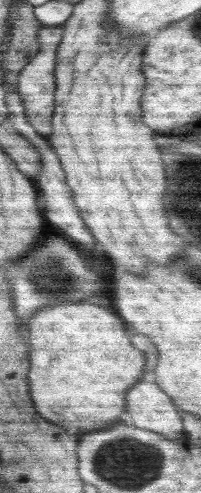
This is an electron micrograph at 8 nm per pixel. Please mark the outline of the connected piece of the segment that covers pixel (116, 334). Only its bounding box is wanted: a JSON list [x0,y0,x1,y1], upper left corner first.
[27,301,145,433]

